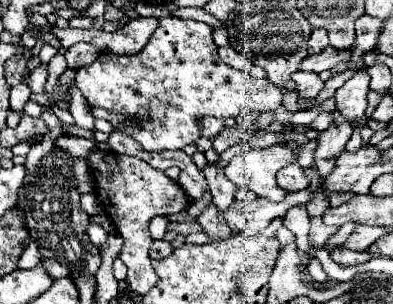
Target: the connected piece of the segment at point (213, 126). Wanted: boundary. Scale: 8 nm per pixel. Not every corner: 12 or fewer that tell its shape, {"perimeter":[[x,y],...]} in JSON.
{"perimeter":[[204,117],[200,121],[202,137],[214,139],[222,121]]}

